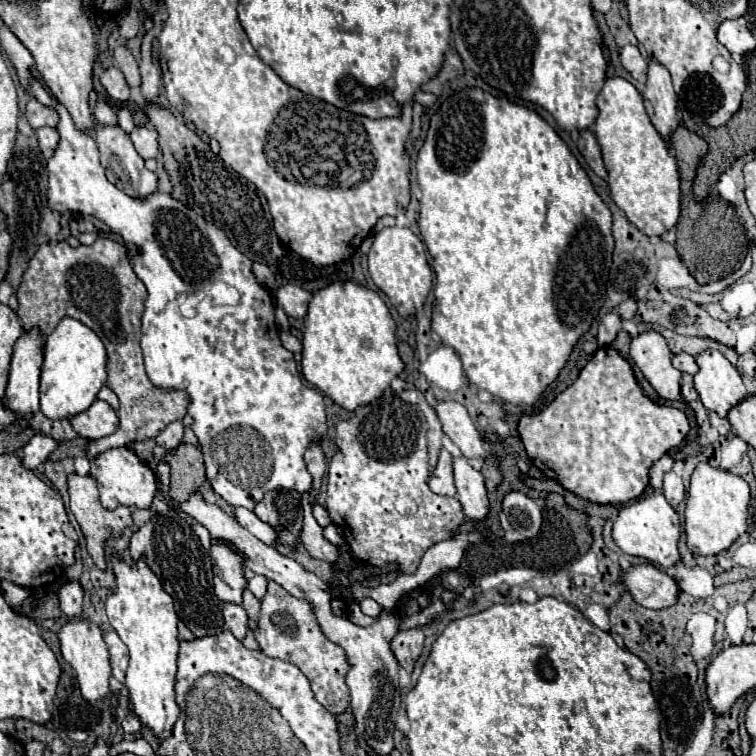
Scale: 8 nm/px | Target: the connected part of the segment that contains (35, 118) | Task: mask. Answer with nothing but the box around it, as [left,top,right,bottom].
[26,100,58,130]

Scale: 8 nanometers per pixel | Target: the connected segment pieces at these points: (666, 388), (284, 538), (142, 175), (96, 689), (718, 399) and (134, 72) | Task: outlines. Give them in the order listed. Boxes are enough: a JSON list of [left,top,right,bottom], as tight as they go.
[[630,330,682,400],[254,488,302,548],[92,124,158,198],[58,618,112,704],[694,350,748,418],[114,46,140,88]]

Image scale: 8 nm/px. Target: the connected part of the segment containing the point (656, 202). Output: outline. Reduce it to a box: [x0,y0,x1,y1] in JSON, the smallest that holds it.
[594,78,680,236]

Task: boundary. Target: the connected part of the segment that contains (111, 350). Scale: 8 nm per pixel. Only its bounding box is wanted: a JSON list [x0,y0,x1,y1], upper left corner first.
[16,238,188,458]

